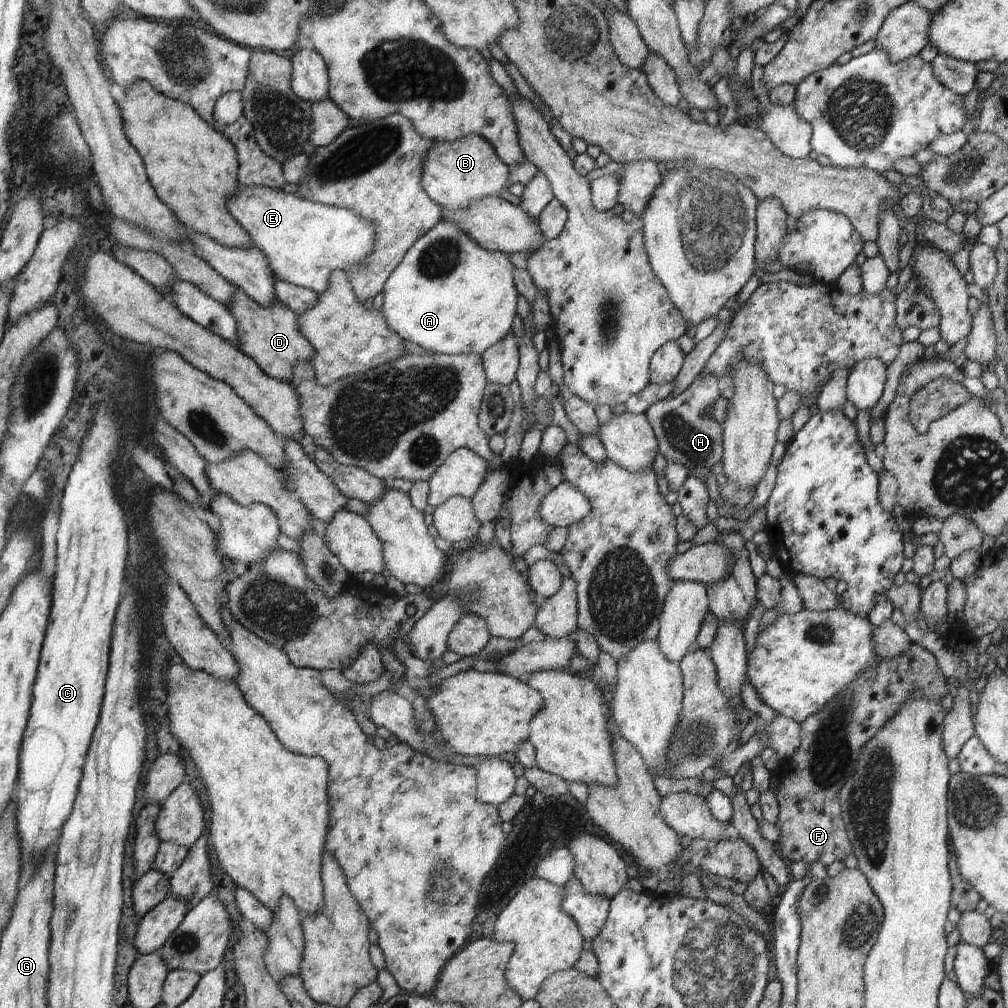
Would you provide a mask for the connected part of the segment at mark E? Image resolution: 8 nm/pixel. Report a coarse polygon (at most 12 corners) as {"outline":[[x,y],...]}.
{"outline":[[282,189],[225,205],[276,278],[317,293],[365,263],[373,225]]}

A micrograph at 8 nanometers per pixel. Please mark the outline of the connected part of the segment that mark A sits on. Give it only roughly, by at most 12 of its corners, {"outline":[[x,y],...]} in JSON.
{"outline":[[442,220],[383,287],[428,352],[481,355],[512,329],[509,255]]}

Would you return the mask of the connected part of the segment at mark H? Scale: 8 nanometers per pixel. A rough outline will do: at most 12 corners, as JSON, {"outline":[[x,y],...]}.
{"outline":[[698,375],[645,412],[659,452],[688,468],[723,460],[711,406],[717,376]]}

